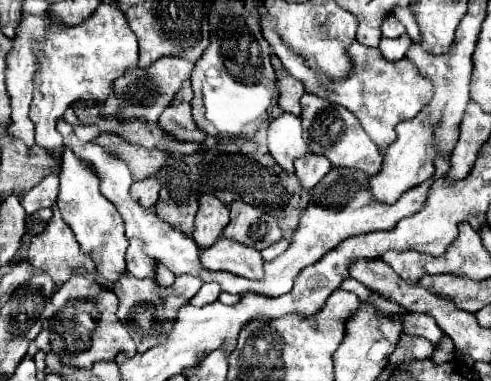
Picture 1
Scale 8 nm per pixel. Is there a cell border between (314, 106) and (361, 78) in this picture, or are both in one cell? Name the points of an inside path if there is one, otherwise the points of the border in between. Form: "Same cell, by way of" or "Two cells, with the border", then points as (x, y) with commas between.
Two cells, with the border (306, 91), (326, 98), (333, 104), (347, 108), (349, 112), (352, 112), (359, 119), (363, 130), (369, 135), (369, 138), (383, 150)

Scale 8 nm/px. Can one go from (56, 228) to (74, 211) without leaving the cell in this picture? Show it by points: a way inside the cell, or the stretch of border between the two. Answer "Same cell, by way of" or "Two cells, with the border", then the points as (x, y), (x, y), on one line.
Two cells, with the border (56, 205), (59, 207), (63, 220), (73, 231), (81, 252), (94, 262), (95, 272)

